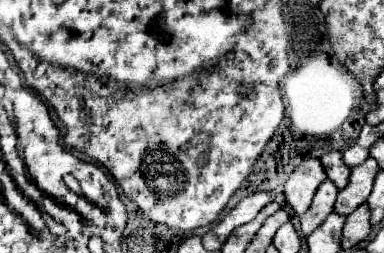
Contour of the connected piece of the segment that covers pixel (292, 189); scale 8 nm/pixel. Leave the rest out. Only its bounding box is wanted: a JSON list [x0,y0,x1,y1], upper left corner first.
[286,159,326,215]

